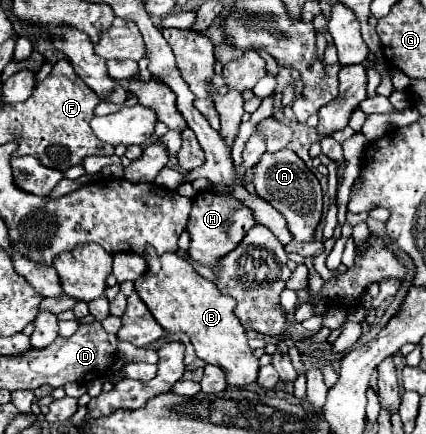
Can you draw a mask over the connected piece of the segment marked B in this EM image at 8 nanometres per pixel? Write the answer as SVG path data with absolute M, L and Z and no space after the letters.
M149 245L145 249L147 271L135 281L135 293L149 307L157 323L167 333L185 333L199 359L217 365L225 371L229 385L251 385L257 379L259 361L247 345L247 333L239 319L233 315L235 301L223 295L211 281L203 279L187 261L175 253L157 255Z

